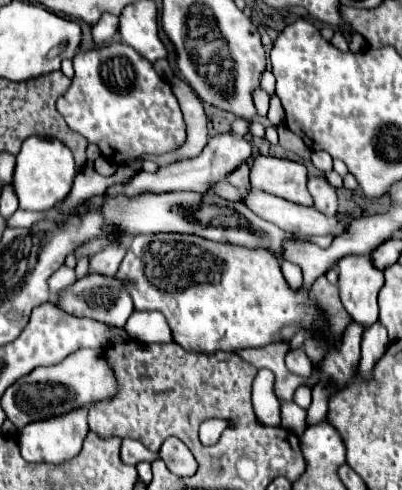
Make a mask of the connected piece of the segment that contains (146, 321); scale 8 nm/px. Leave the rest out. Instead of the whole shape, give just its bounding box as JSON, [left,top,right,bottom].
[123,311,171,343]

